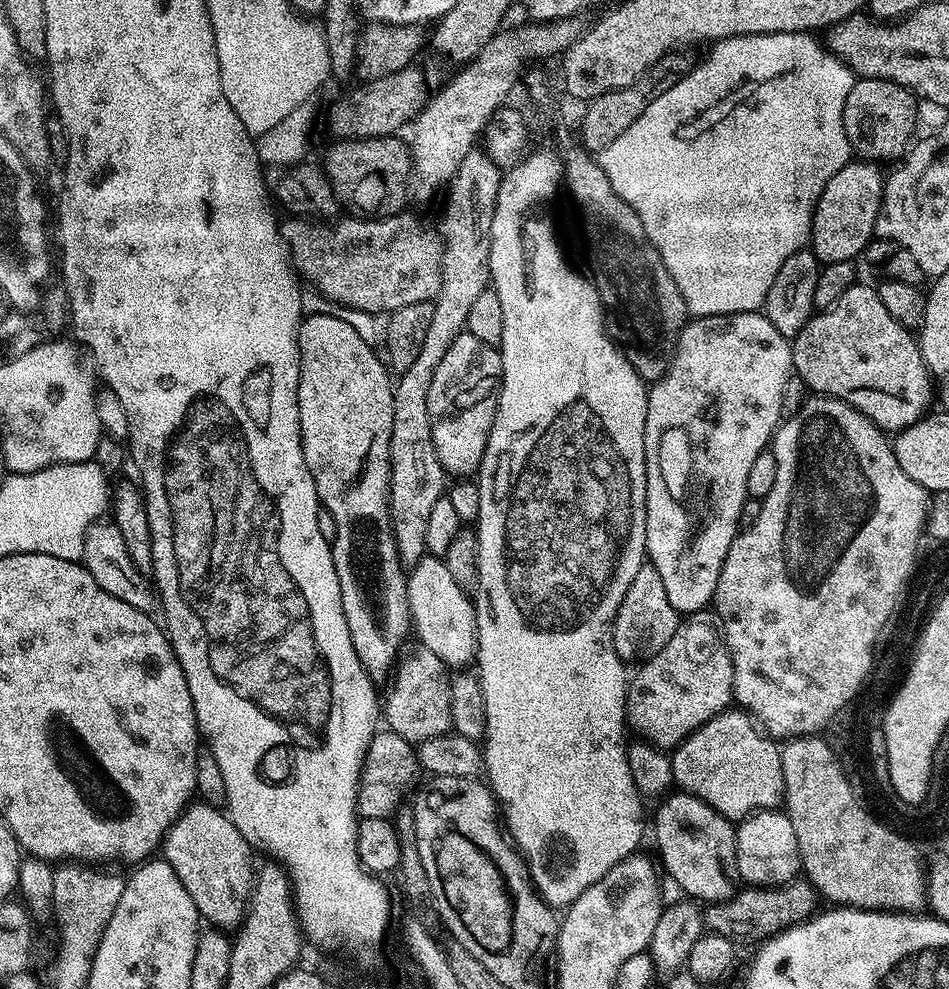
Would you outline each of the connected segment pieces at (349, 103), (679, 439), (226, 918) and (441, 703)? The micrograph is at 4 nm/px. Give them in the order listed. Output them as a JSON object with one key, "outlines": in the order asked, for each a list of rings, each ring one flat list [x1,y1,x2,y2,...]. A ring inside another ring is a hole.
{"outlines":[[[413,62,394,74,369,79,369,84,348,92,328,112,328,124,333,137,369,140,371,136,390,136,399,133,400,127,411,125,412,120,433,95,434,87,428,81,428,72]],[[735,312,734,314,726,314,725,316,698,316,689,319,685,326,679,332,676,339,672,359,668,362,668,368,665,369,663,375,648,388,648,405,646,406,646,434,644,435,644,457,646,458,646,556,650,563,658,570,658,578,662,578,662,586,666,590,666,598,670,598,670,606,674,606,674,610,681,614,700,614,705,611,704,607,713,603,716,586,718,584,718,574,722,570,722,562,726,558,726,554,730,550,732,540,736,537,740,528,740,515,742,514,742,506,744,501,749,499,746,490,746,478,750,474,750,465,754,463,754,458,758,458,758,454,765,451,769,447,770,441,773,439,774,433,780,427,782,419,780,411,782,410,783,391,786,389,787,380,794,375,792,367,792,345,789,337,778,334,778,330,774,330,774,326,760,312]],[[196,804,184,809,162,845,163,859,178,874,178,882,194,898,201,921,220,930,239,929,248,914,254,887,252,845,242,838,238,826,223,811,208,804]],[[419,650,414,656,401,661,394,674,394,686,384,704,387,727,413,744,447,735,452,729,453,698,452,674,448,665,437,655]]]}

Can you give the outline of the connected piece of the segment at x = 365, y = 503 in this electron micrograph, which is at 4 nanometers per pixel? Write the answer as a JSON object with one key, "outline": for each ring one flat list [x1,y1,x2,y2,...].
{"outline":[[328,312,305,315,296,327,296,341,300,351,298,418,302,450,306,466,314,478,316,497,337,526,336,537,330,543,338,586,342,590,342,610,350,630,350,642,354,642,354,654,358,654,358,662,362,662,372,683,380,686,397,667,396,655,414,628,408,605,408,577,400,559,400,549,396,547,396,532,392,528,392,509,388,499,394,380,385,361,381,357,380,361,375,350,368,345,367,338,350,321,340,316,331,316]]}

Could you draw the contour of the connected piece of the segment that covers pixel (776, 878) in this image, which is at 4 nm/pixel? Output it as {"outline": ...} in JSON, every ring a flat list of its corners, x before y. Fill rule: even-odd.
{"outline":[[765,810,754,812,747,820,739,821,736,830,736,870,737,873,742,874,742,880,744,876,743,883,745,885,758,888,779,888,801,875,798,838,794,838,794,826,790,822,787,811]]}

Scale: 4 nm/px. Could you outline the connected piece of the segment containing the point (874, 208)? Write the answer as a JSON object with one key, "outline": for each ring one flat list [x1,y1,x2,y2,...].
{"outline":[[849,162,830,178,830,182,826,182,826,190,822,190,812,215,810,237,810,251,821,265,855,261,872,243,885,182,882,172,880,176,876,168,879,167,872,162]]}

